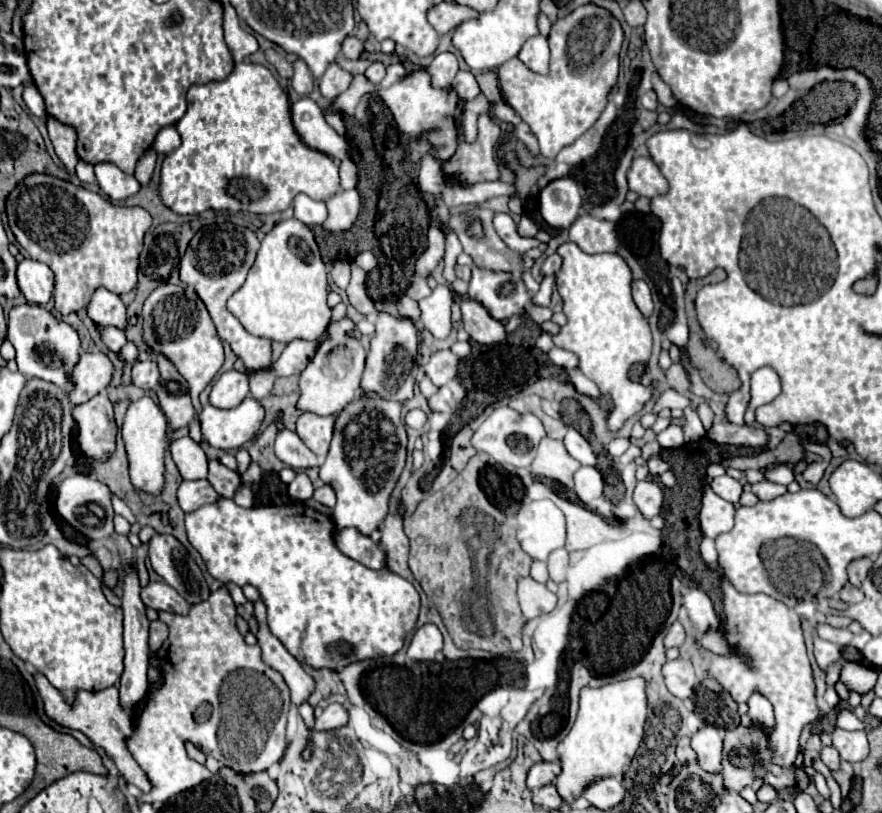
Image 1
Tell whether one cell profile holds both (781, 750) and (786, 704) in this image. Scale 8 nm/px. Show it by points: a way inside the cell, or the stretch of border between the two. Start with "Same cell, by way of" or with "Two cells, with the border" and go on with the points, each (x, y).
Same cell, by way of (783, 727)

